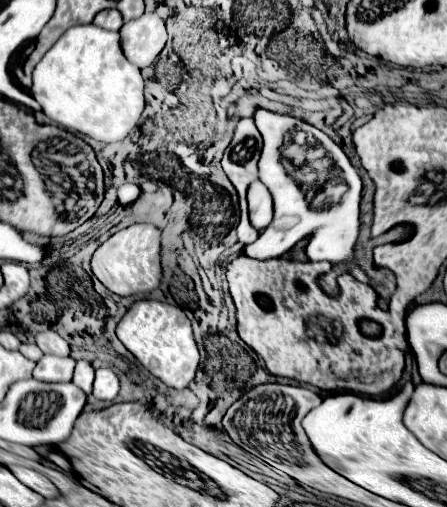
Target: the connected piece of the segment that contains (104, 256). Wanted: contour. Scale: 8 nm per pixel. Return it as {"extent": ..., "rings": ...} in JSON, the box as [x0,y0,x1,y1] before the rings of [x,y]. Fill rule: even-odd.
{"extent":[90,224,160,296],"rings":[[[132,224],[116,234],[112,234],[90,260],[94,276],[114,294],[132,296],[148,294],[160,284],[160,230],[152,224]]]}

